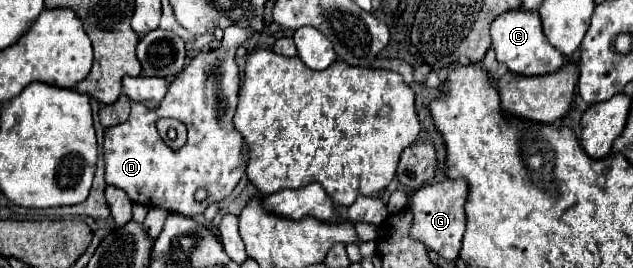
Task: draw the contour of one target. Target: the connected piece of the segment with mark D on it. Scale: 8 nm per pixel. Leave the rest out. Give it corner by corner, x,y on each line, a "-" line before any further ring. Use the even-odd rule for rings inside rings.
241,26
225,28
225,38
223,38
221,48
197,54
191,60
191,64
185,66
185,70
181,70
181,74
177,74
175,80
169,84
169,90
157,110
149,110
143,104
133,102
127,122
105,130
103,150
105,150
105,182
107,184
113,184
125,190
133,202
153,206
153,208
171,208
171,212
177,212
183,216
203,214
211,202
221,202
225,196
231,194
231,190
235,188
235,184
241,180
245,172
245,158
241,156
241,152
245,152
245,146
247,146
243,136
233,126
233,114
237,108
237,94
239,94
239,84
241,84
239,68
235,66
235,50
253,34
255,30
241,28
-
163,116
181,120
187,126
187,144
177,152
167,148
167,144
161,140
155,128
155,120
-
199,188
205,188
209,192
207,200
203,202
195,200
195,192

